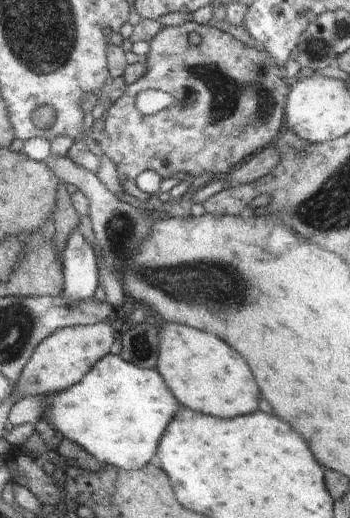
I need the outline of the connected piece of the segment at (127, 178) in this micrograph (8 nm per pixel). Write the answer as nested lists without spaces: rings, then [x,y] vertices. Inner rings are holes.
[[[192,21],[182,24],[182,26],[162,27],[156,37],[149,43],[149,52],[145,58],[147,70],[144,76],[133,84],[130,84],[124,94],[120,96],[108,109],[105,110],[104,128],[98,138],[98,146],[105,156],[108,156],[117,169],[118,179],[124,192],[139,199],[144,199],[147,195],[140,191],[136,184],[136,178],[143,172],[153,170],[160,176],[162,180],[173,177],[176,172],[184,172],[187,176],[200,176],[208,172],[212,172],[214,176],[228,175],[232,169],[250,158],[258,152],[268,148],[283,131],[285,105],[287,104],[287,95],[290,87],[286,85],[284,75],[286,74],[284,67],[278,67],[275,61],[267,54],[267,51],[262,51],[258,46],[246,47],[232,35],[222,32],[216,28],[211,28],[207,25],[198,25]],[[155,89],[156,91],[170,94],[176,101],[176,106],[172,107],[170,112],[158,112],[154,115],[142,115],[134,106],[136,96],[143,91]]]

